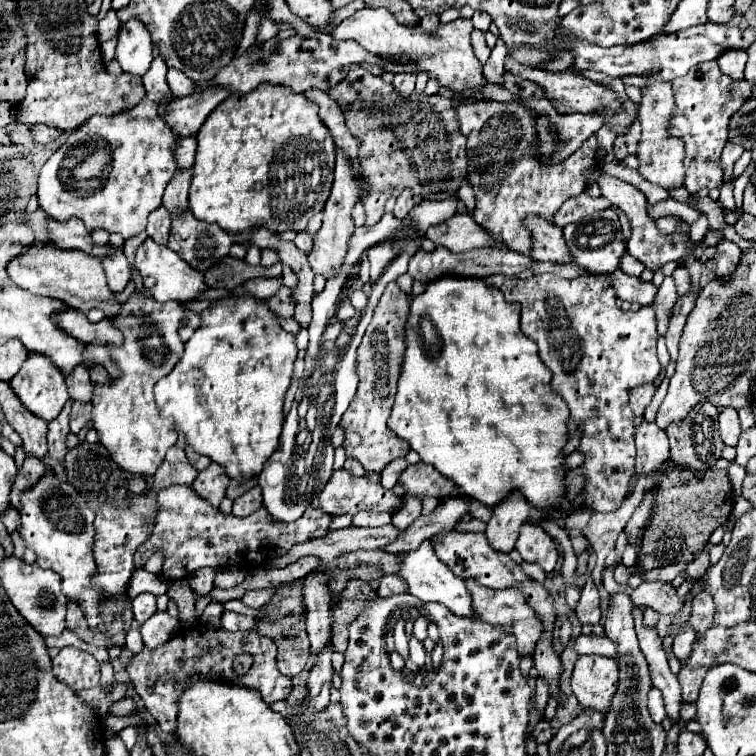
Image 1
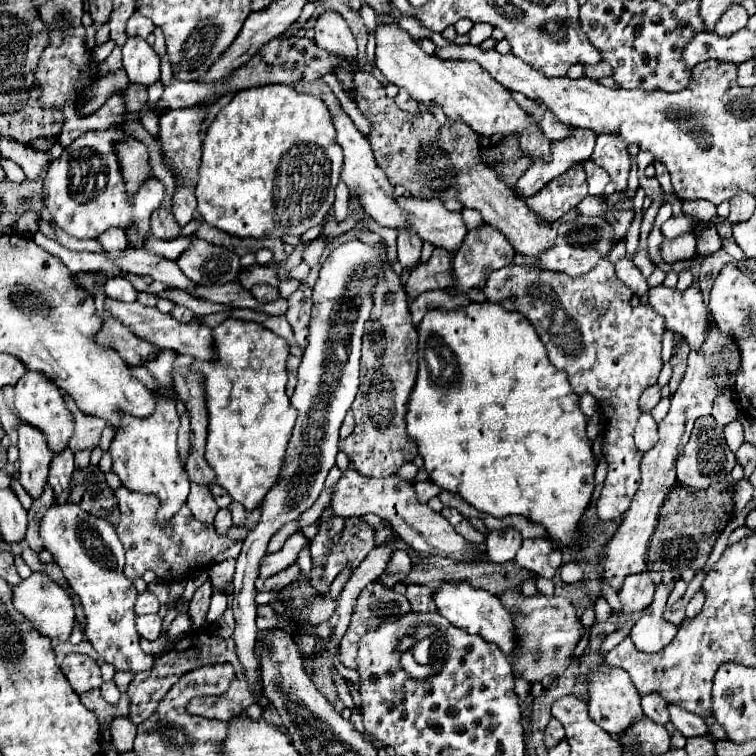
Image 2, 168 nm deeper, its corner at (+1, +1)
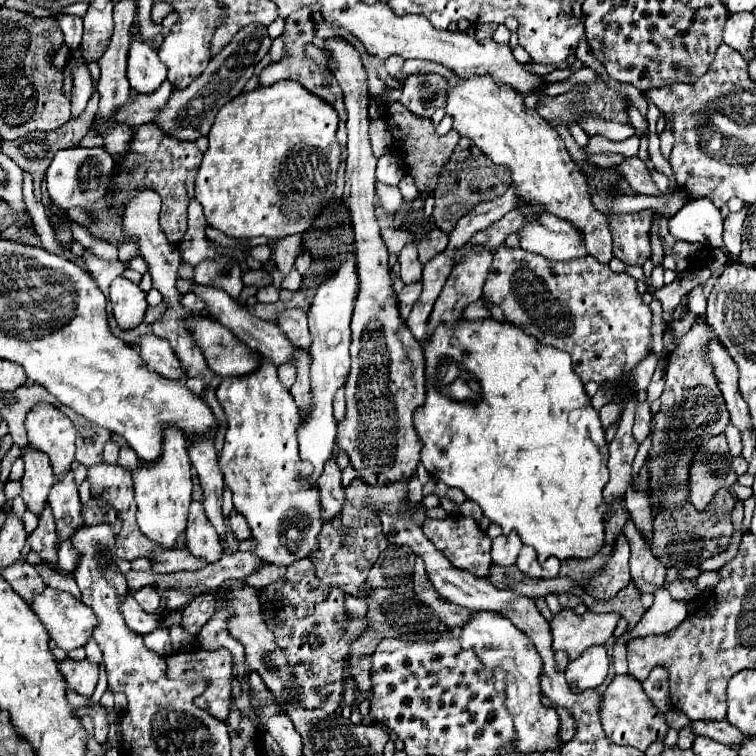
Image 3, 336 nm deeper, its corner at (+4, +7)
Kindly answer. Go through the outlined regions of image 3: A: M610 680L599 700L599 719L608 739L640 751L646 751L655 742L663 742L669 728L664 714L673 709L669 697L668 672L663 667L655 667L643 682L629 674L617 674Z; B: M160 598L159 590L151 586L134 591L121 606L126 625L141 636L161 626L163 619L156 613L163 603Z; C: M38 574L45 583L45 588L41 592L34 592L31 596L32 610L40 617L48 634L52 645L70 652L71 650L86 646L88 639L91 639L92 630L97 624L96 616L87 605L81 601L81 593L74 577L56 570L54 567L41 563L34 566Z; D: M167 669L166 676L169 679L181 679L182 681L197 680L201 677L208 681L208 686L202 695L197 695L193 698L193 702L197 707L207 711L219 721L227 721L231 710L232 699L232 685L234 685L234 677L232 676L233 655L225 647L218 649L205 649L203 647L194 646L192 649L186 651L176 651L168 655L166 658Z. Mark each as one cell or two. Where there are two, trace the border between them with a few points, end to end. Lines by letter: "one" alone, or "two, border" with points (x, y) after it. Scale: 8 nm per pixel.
A: two, border (641, 682), (641, 687), (647, 698), (663, 714)
B: two, border (131, 595), (145, 610), (155, 612)
C: two, border (45, 586), (50, 585), (53, 588), (69, 592), (80, 600)
D: one

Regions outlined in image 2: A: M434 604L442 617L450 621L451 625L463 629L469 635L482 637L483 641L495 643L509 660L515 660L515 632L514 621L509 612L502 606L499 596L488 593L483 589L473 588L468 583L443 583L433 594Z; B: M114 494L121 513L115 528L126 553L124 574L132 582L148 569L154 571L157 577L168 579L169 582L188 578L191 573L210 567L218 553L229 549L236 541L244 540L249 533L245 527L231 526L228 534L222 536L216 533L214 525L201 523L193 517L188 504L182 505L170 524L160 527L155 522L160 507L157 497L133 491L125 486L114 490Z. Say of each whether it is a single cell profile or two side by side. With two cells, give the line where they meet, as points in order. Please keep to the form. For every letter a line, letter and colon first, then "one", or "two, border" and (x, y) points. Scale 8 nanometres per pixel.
A: one
B: one

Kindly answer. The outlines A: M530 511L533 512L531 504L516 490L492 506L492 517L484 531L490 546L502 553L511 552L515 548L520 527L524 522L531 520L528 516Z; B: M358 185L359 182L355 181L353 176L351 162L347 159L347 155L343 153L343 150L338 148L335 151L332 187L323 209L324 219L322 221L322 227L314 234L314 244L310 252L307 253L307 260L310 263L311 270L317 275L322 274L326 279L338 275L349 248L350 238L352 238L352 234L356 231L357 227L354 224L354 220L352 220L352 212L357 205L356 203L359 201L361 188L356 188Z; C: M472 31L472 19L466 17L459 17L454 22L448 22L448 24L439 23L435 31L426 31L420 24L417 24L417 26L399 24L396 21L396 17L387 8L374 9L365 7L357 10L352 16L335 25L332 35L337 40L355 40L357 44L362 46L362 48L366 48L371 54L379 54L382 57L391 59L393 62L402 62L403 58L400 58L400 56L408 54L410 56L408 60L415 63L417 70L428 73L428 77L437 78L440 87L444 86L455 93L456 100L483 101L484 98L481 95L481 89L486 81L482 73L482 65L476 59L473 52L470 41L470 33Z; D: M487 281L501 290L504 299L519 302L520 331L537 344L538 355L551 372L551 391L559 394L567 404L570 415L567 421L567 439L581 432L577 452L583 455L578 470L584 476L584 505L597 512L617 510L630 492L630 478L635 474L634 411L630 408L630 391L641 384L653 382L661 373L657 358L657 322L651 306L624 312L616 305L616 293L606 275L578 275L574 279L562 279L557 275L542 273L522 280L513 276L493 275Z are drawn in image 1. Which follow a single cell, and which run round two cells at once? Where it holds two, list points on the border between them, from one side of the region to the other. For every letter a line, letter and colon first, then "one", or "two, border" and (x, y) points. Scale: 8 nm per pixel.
A: one
B: one
C: one
D: one

